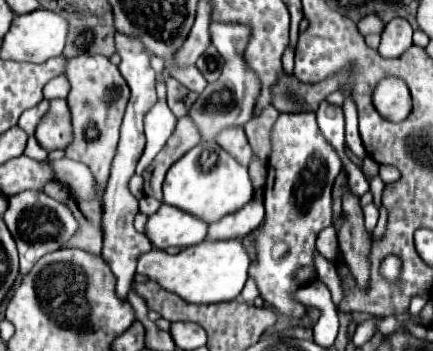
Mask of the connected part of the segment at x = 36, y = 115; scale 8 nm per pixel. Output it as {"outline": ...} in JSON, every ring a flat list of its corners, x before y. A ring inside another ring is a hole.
{"outline":[[44,99,42,103,38,103,36,107,32,107,32,109,28,109,28,111,24,111,22,115,20,115,20,127,28,133,28,135,34,135,34,131,36,131,36,127,38,127,38,123,42,121,42,117,46,115,46,111,48,111,48,107,50,107,50,101,48,99]]}

